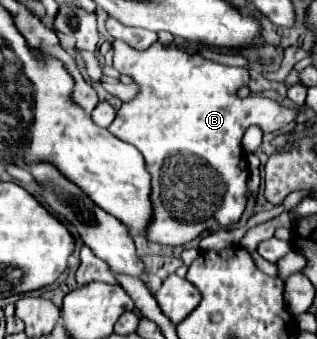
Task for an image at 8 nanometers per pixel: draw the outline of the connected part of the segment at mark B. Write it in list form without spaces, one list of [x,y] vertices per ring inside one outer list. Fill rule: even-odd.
[[[121,40],[113,42],[113,66],[135,80],[139,86],[139,94],[125,102],[119,110],[115,120],[109,124],[109,132],[117,136],[119,140],[125,140],[133,144],[147,162],[147,168],[153,176],[153,192],[151,202],[155,208],[153,222],[145,236],[151,242],[157,244],[185,244],[189,240],[195,240],[203,234],[203,230],[209,230],[209,218],[217,226],[233,226],[247,204],[247,178],[249,178],[249,166],[241,148],[241,138],[245,130],[250,126],[260,126],[263,133],[279,132],[283,126],[293,122],[297,118],[295,110],[289,110],[281,106],[275,100],[269,100],[265,96],[247,96],[239,98],[237,90],[239,86],[247,86],[249,82],[249,70],[247,68],[231,68],[215,64],[207,58],[203,58],[197,52],[187,52],[179,46],[161,44],[155,42],[147,50],[133,50]],[[203,218],[203,224],[199,226],[197,220]]]

